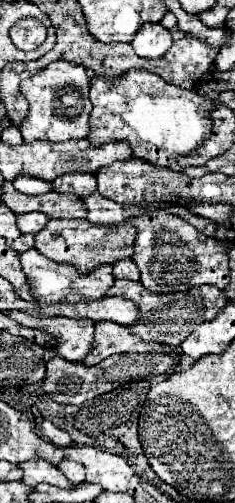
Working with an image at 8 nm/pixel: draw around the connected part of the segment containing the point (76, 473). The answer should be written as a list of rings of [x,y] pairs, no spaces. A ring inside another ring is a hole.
[[[61,461],[57,467],[59,467],[59,471],[67,477],[69,483],[77,485],[77,483],[83,483],[83,481],[85,481],[85,471],[83,471],[83,465],[81,465],[81,463]]]

